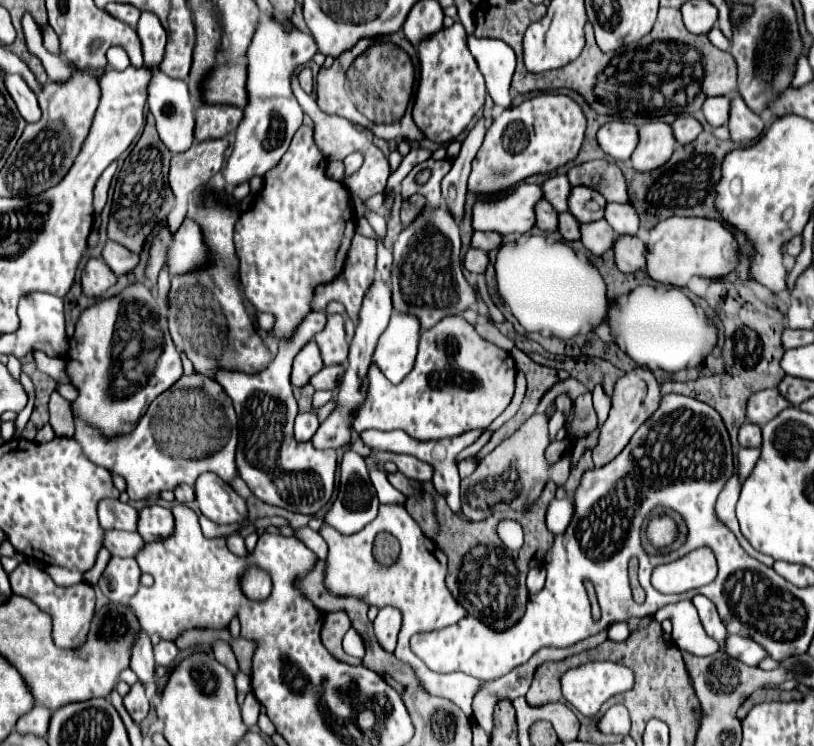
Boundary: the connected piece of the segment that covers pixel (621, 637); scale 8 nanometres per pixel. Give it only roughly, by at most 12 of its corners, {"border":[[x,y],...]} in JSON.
{"border":[[626,623],[608,627],[608,639],[614,643],[626,641],[630,629]]}

